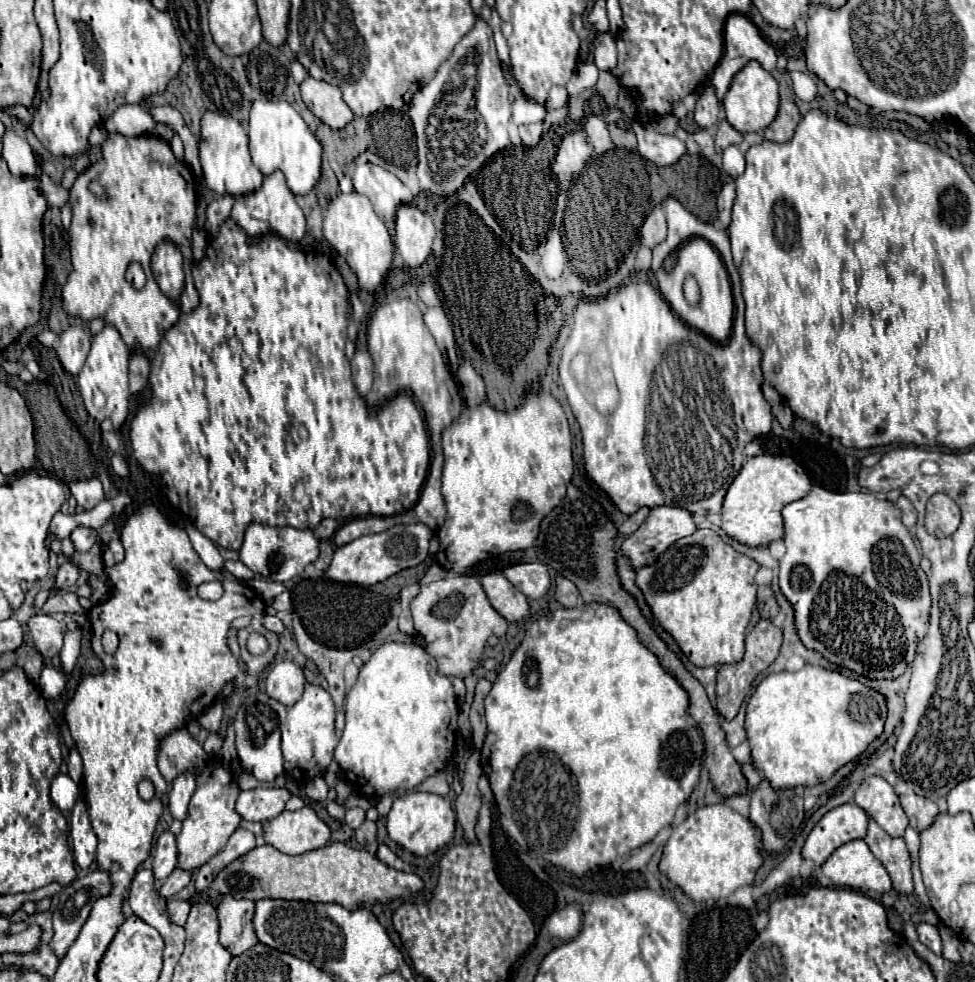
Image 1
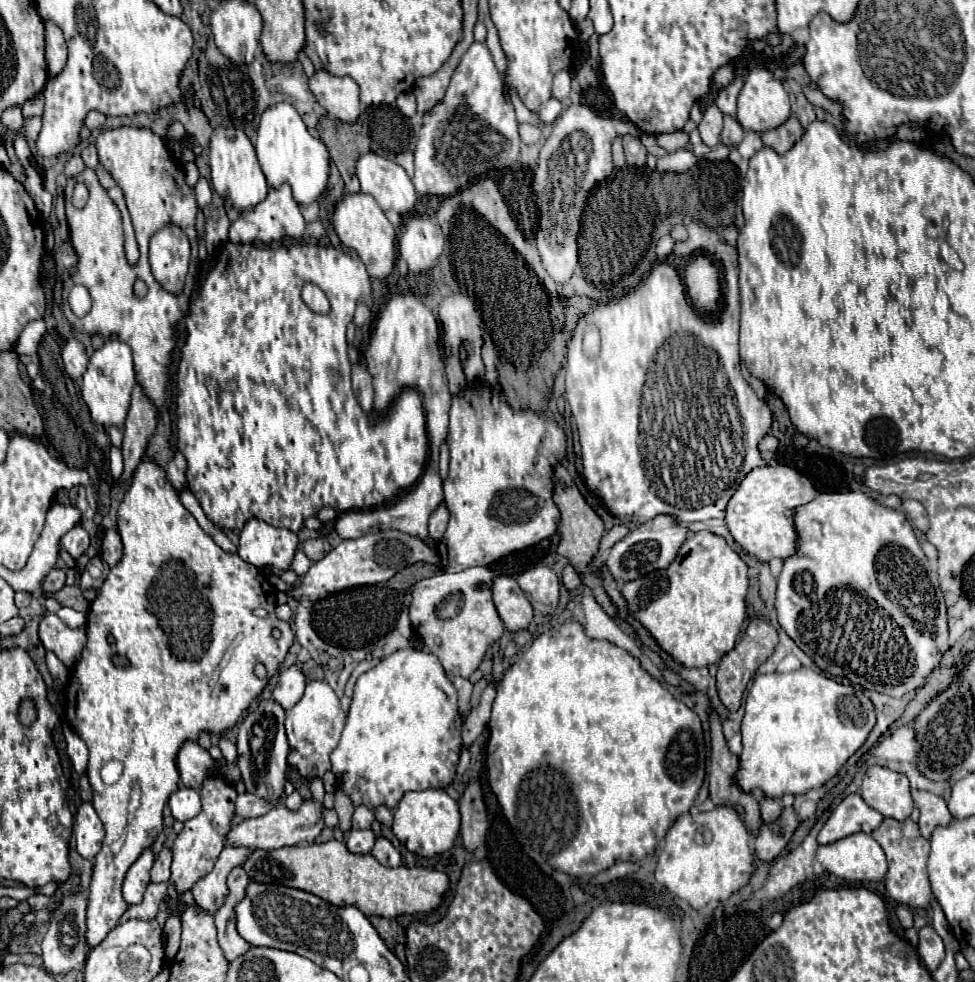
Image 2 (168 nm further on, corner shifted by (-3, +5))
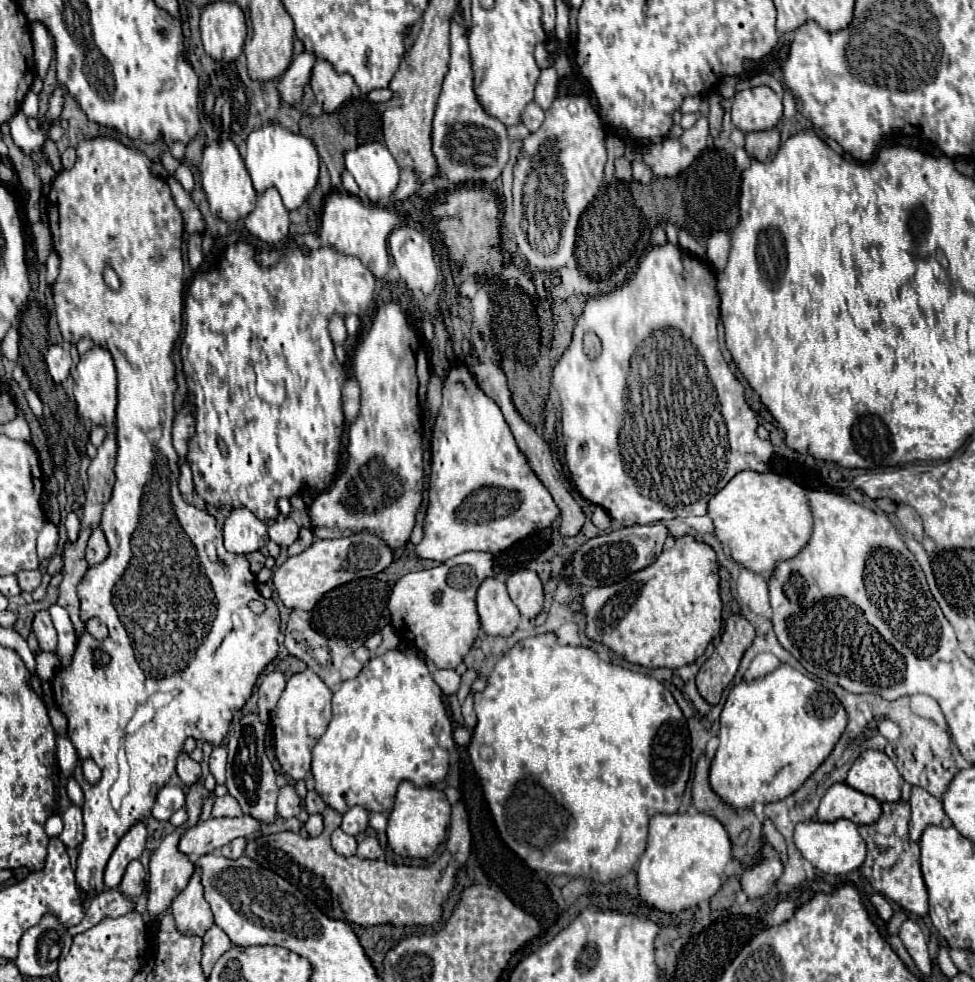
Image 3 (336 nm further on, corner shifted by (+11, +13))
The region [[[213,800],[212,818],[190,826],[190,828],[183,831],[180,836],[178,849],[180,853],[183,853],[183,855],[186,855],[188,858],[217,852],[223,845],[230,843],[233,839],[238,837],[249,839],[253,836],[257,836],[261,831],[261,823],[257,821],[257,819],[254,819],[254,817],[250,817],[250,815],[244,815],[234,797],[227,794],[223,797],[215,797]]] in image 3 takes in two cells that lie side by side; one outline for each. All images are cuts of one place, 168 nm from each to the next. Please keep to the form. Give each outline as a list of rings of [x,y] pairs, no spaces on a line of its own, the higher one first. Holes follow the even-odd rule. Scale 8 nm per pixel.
[[[229,794],[224,795],[223,797],[215,797],[214,807],[212,807],[212,818],[221,818],[221,817],[241,817],[243,811],[240,809],[236,799],[231,797]]]
[[[250,815],[211,818],[183,831],[178,849],[188,858],[206,855],[217,852],[223,845],[238,837],[249,839],[257,836],[261,831],[260,827],[261,823]]]

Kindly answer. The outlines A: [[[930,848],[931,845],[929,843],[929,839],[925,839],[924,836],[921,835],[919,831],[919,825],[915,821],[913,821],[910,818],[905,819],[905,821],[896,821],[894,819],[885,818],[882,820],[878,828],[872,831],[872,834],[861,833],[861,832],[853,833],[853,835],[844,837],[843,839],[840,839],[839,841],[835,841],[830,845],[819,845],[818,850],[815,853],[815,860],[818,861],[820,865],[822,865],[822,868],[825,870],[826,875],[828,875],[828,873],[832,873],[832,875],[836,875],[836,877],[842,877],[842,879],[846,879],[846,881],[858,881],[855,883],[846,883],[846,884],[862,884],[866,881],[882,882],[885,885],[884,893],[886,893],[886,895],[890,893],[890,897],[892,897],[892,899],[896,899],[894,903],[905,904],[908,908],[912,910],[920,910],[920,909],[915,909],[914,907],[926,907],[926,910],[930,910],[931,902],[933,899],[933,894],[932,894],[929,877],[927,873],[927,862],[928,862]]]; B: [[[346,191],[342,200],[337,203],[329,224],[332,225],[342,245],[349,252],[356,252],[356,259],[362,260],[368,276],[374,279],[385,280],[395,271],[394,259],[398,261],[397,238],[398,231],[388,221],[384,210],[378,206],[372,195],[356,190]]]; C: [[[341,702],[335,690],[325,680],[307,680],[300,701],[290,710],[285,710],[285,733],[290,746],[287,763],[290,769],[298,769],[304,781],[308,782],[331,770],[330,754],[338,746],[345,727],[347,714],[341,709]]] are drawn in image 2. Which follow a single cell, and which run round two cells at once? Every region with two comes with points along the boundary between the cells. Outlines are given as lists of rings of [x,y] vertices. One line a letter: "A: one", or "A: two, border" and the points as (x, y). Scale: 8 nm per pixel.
A: two, border (871, 834), (883, 851), (886, 859), (887, 873), (882, 882)
B: one
C: one

